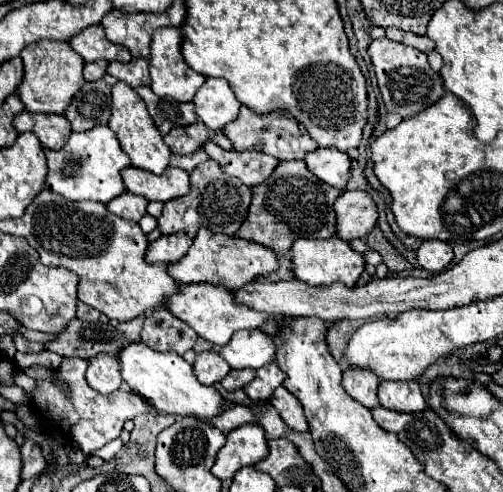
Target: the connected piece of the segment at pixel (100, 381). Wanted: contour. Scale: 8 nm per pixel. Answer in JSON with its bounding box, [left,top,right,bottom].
[87,354,121,394]

